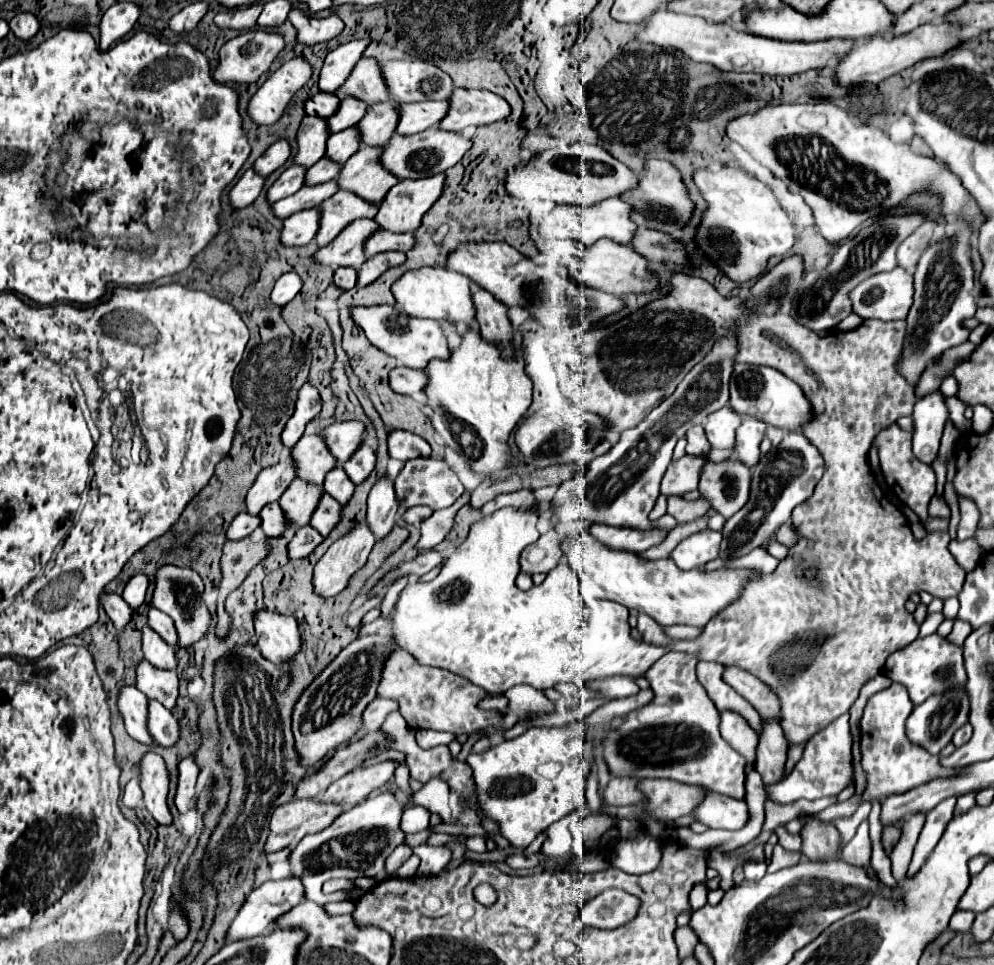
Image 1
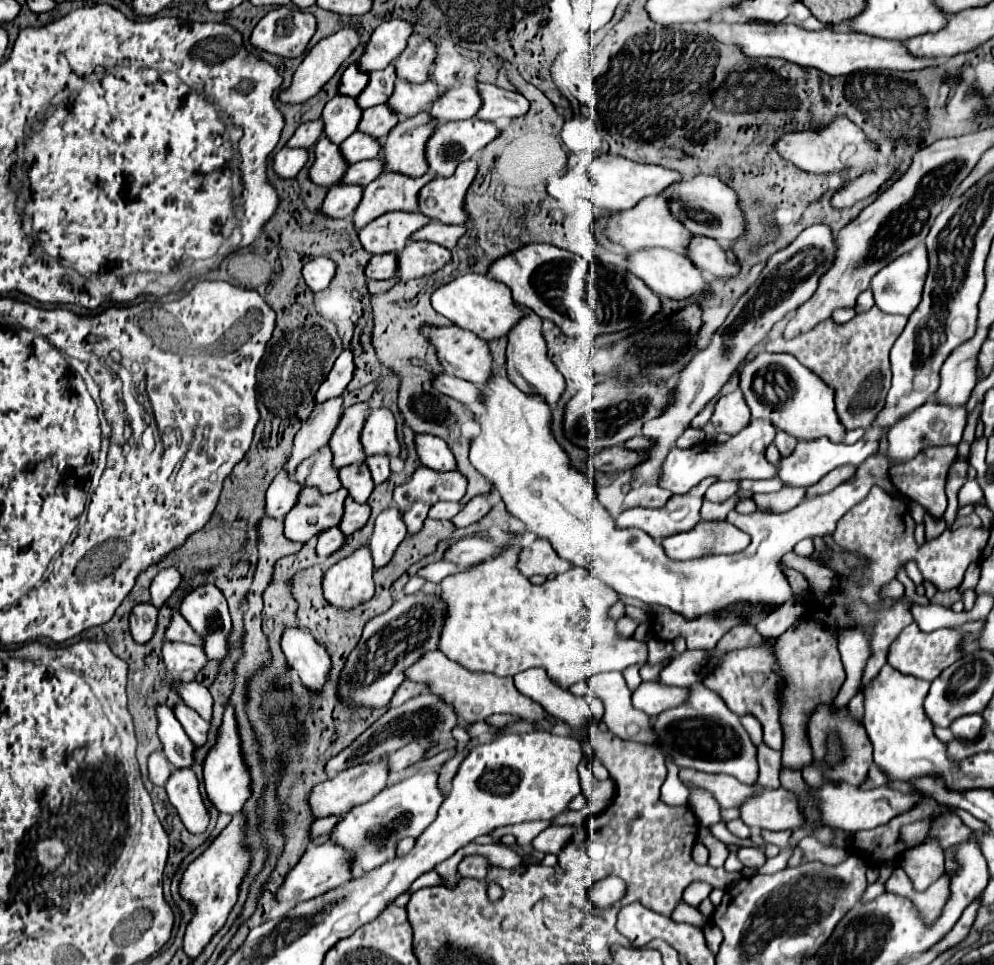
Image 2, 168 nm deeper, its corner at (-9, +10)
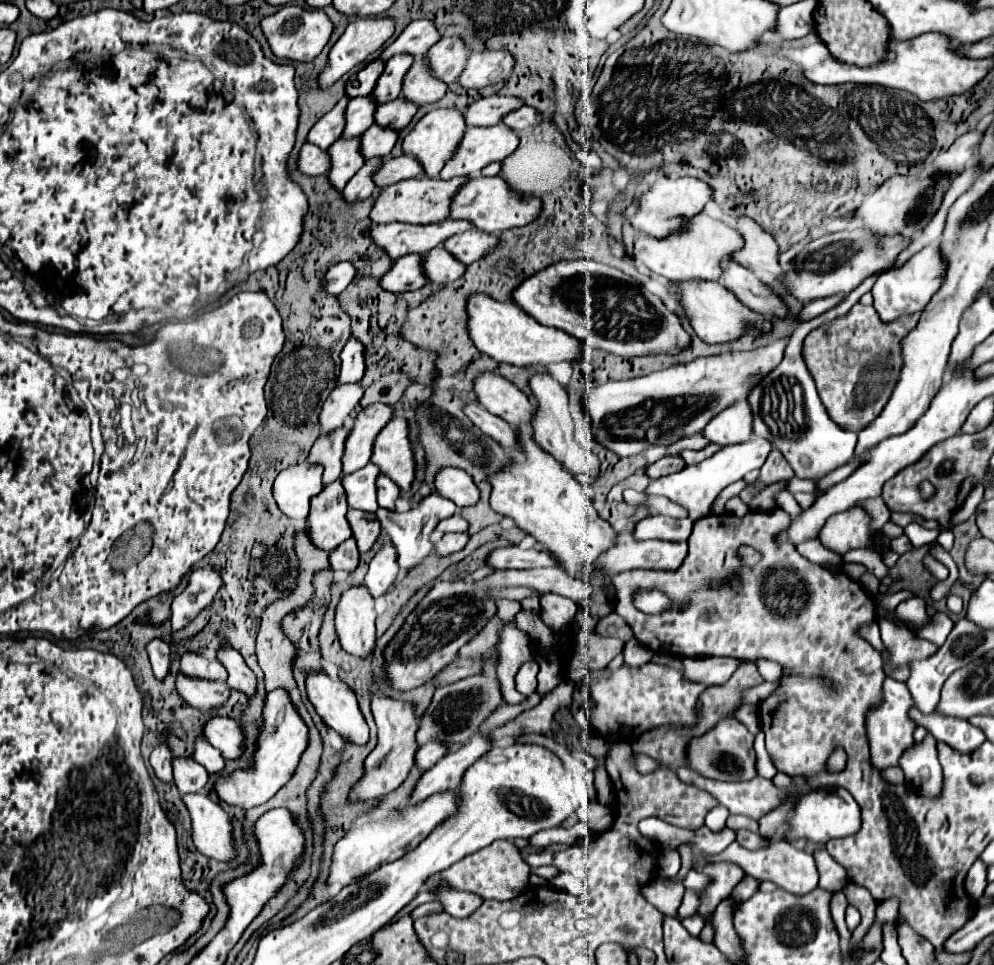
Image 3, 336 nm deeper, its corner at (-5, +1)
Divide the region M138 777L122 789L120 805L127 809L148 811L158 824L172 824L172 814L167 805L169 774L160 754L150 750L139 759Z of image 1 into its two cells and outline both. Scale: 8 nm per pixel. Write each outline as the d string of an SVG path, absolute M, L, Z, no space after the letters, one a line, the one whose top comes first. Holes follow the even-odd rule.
M150 750L139 759L138 780L143 792L143 810L148 811L158 824L172 824L172 814L167 805L169 774L160 754Z
M138 777L130 780L122 789L123 793L121 794L120 805L123 808L127 809L136 809L139 810L143 808L143 792L141 790Z

